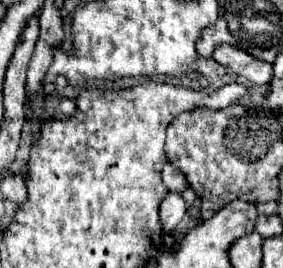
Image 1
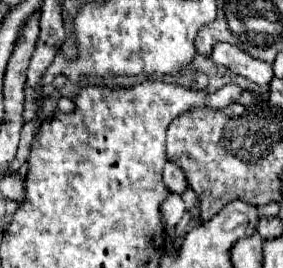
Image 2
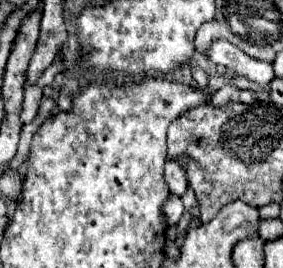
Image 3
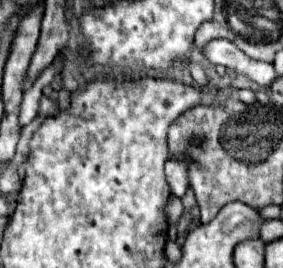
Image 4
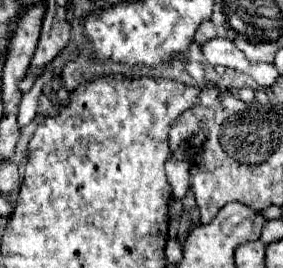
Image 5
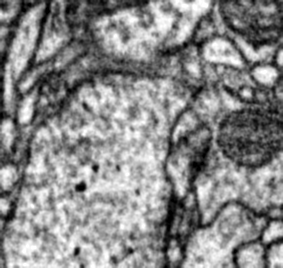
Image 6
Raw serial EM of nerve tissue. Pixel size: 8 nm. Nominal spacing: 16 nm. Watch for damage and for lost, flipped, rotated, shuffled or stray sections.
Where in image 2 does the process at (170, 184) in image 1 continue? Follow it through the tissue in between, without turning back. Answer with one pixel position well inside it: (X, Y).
(175, 179)

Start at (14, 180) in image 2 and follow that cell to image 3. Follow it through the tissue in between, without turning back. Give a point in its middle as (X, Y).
(10, 181)

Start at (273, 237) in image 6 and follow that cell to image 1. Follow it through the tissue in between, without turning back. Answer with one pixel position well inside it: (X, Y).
(269, 227)

